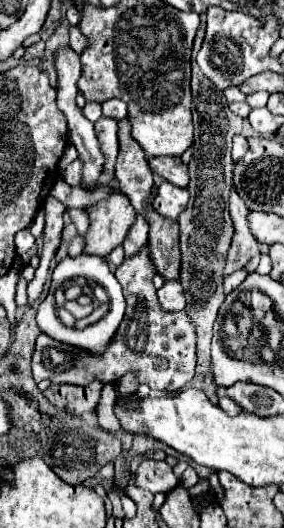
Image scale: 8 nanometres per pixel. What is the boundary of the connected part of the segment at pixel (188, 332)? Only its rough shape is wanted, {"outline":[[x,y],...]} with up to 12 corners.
{"outline":[[148,244],[116,272],[126,314],[104,356],[40,334],[36,382],[176,392],[196,372],[185,310],[164,312]]}

